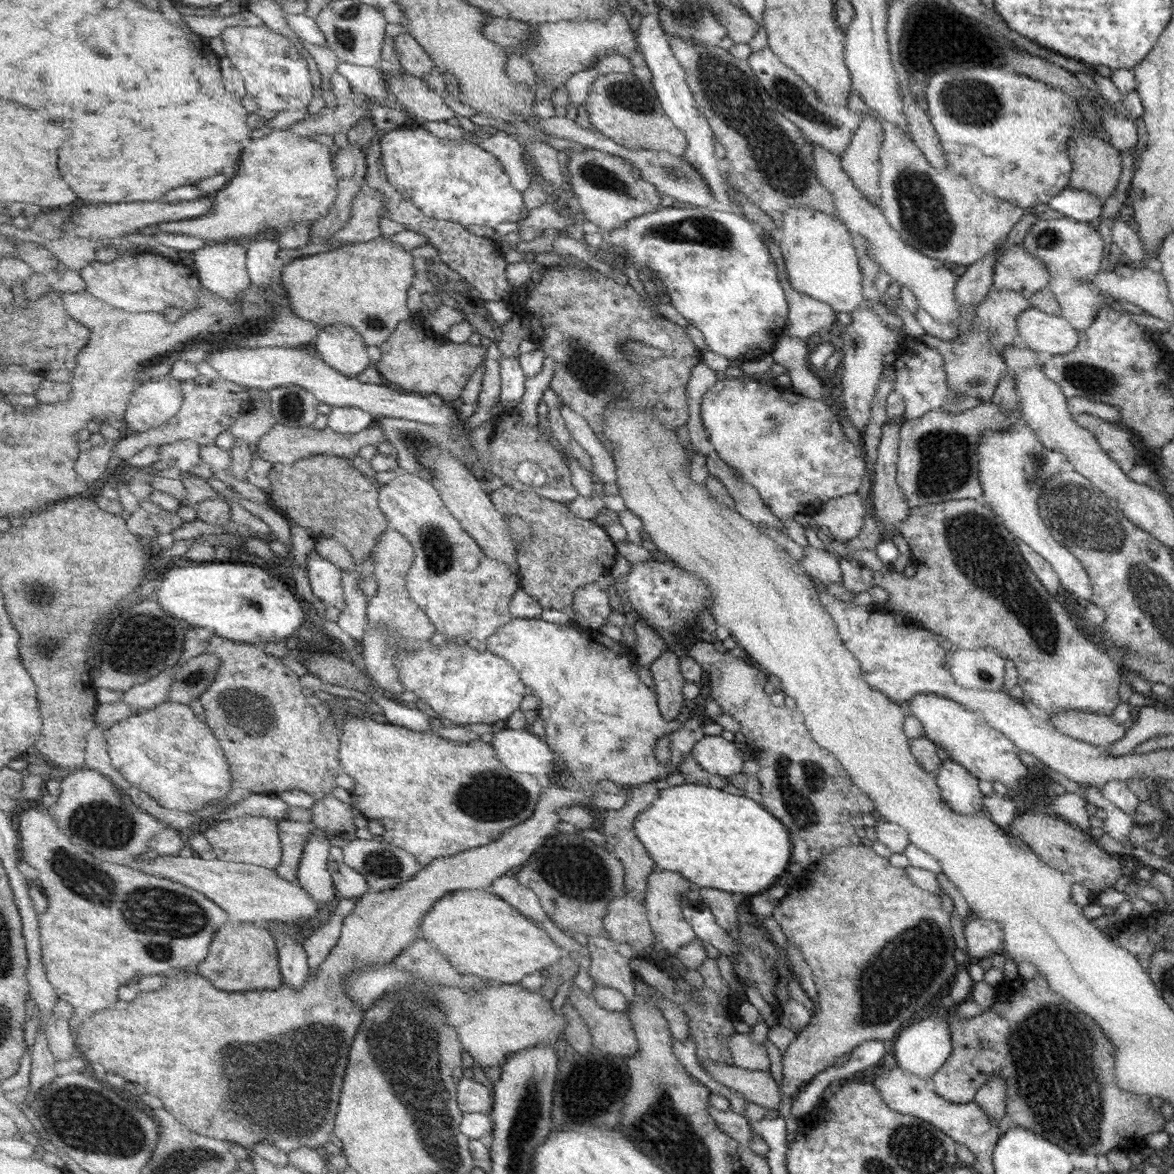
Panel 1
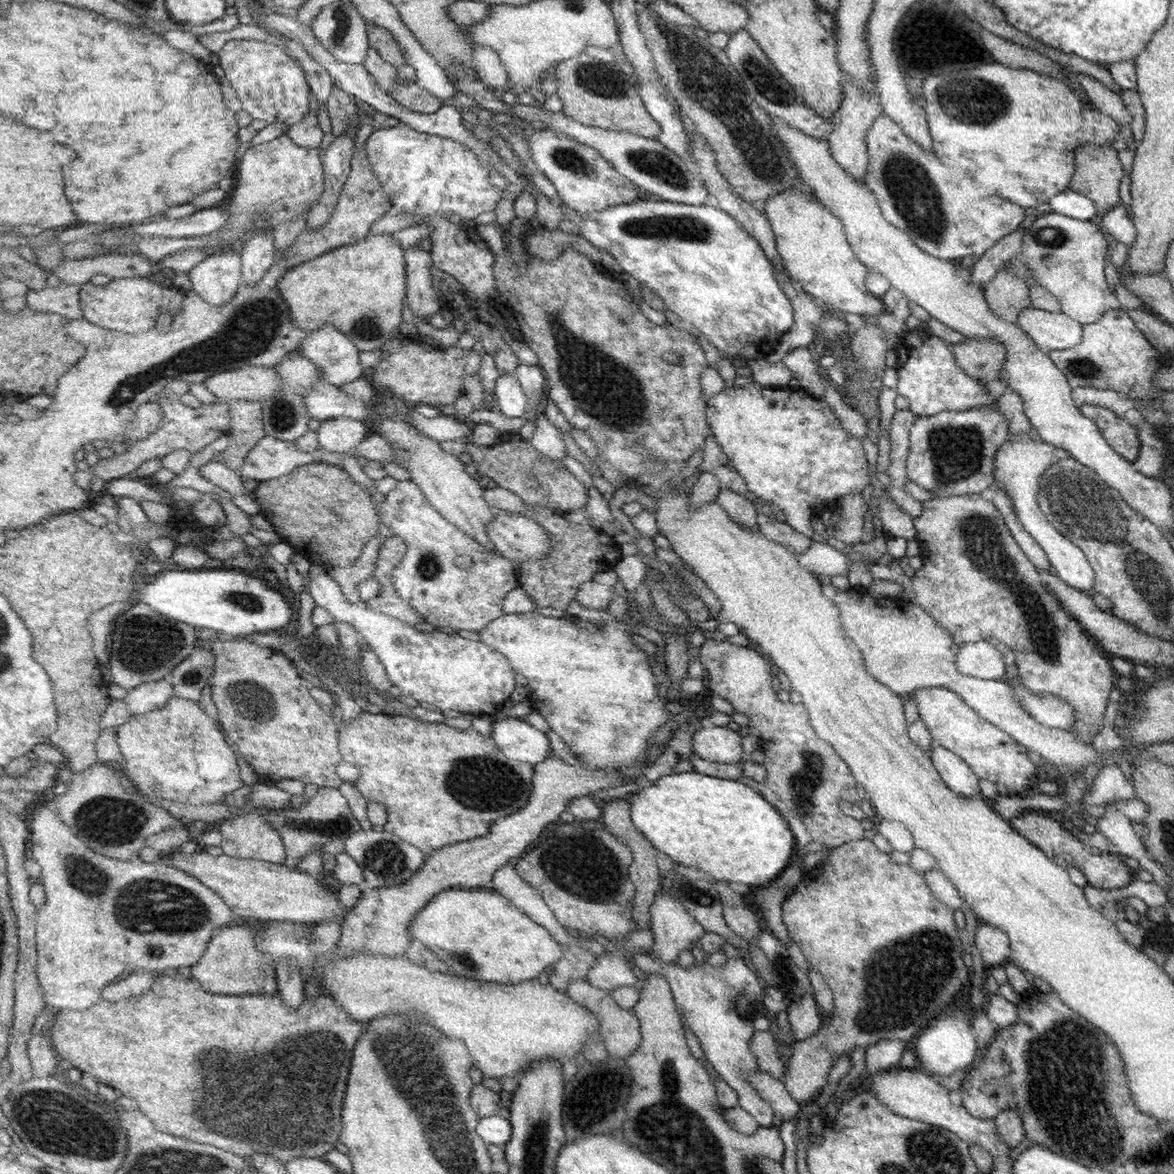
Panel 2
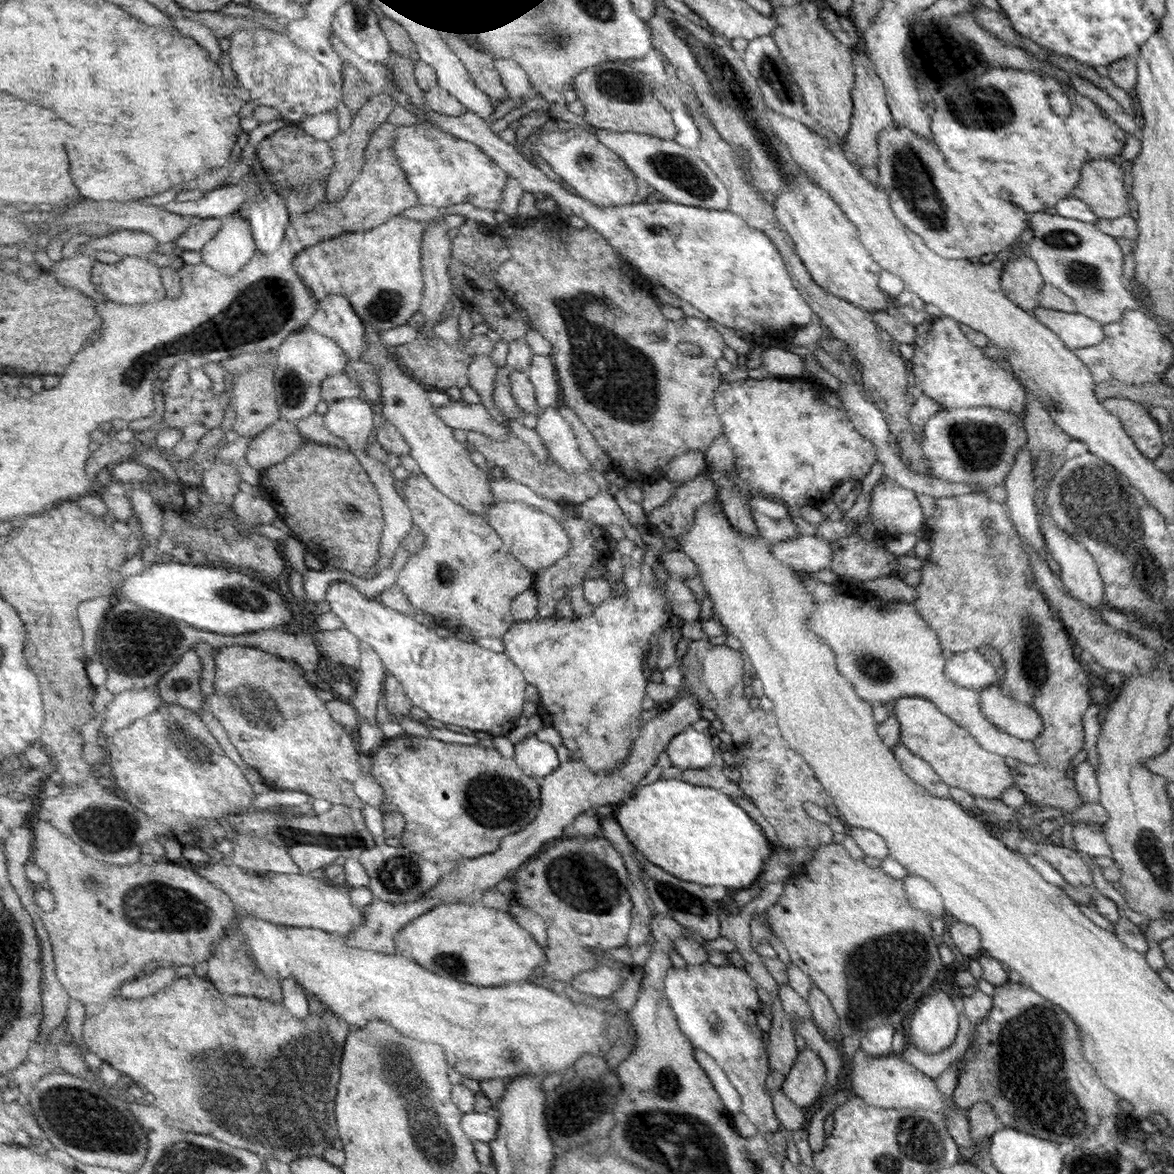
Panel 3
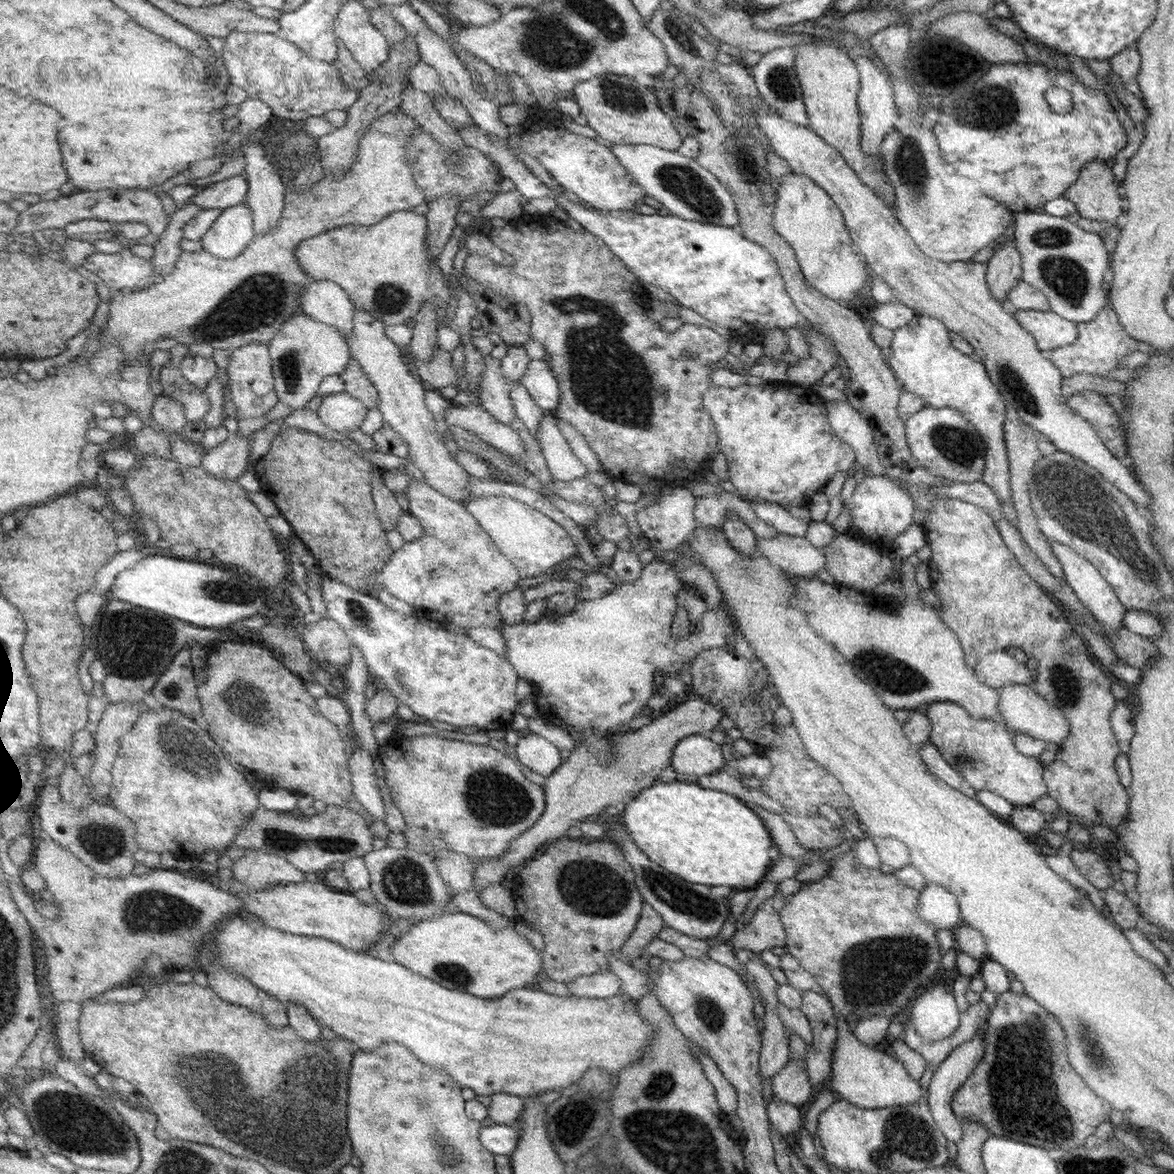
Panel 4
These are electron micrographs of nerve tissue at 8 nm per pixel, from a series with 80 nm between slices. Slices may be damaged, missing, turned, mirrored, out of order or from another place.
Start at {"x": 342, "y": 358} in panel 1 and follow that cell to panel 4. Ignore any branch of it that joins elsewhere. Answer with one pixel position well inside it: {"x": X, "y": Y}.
{"x": 323, "y": 300}

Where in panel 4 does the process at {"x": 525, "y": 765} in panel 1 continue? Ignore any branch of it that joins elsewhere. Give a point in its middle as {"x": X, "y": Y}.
{"x": 542, "y": 756}

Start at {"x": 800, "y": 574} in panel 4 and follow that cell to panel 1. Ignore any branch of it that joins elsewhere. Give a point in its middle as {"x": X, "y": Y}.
{"x": 821, "y": 565}

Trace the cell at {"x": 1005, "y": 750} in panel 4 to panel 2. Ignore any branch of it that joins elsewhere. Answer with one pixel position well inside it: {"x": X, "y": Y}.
{"x": 992, "y": 754}

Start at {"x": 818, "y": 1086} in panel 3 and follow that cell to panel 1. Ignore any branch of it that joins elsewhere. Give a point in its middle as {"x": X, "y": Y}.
{"x": 878, "y": 948}

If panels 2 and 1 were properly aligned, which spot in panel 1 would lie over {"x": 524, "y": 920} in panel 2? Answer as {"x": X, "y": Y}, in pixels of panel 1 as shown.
{"x": 520, "y": 925}

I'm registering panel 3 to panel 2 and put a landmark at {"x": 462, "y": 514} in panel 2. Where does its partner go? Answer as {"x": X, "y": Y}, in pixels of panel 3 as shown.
{"x": 473, "y": 507}

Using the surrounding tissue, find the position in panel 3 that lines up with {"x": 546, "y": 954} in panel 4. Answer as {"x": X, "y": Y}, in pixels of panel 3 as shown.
{"x": 541, "y": 949}

